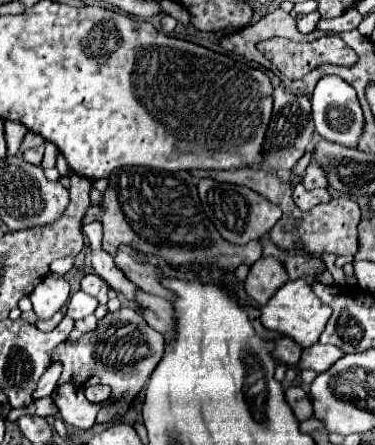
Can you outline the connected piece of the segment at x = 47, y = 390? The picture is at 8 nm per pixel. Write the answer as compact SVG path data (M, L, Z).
M59 363L51 365L51 367L43 373L43 377L39 379L39 383L37 383L37 387L35 387L35 393L33 393L33 399L41 399L41 397L51 395L51 393L55 391L55 385L57 385L57 381L59 381L59 375L61 375L61 365L59 365Z

